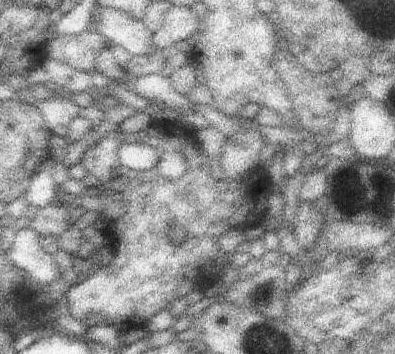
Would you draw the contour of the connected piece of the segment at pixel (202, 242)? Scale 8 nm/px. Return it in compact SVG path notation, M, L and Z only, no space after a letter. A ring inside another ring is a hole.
M165 124L165 130L157 127L155 130L141 131L137 134L133 142L146 144L156 152L157 164L144 171L121 166L118 162L118 156L115 154L118 154L119 136L123 136L123 142L127 142L123 133L113 131L96 141L88 151L78 154L86 174L93 175L97 182L103 182L103 186L99 186L98 189L99 195L113 196L124 201L124 209L118 219L101 220L97 227L103 234L103 243L111 250L113 255L111 261L107 265L98 265L96 271L85 280L67 287L65 298L69 302L65 305L69 306L69 313L75 320L84 321L88 312L98 312L107 322L128 322L132 329L143 330L156 312L171 306L175 297L174 291L184 278L194 278L200 284L211 284L223 271L232 266L231 263L220 265L211 263L215 255L221 252L219 239L230 226L248 227L262 223L265 215L269 213L266 202L271 188L269 182L265 182L264 168L254 173L252 177L246 175L241 179L214 179L208 169L208 158L203 148L196 142L191 131L179 125ZM115 162L118 162L118 176L128 180L127 186L120 193L113 192L110 187L111 176L116 177ZM173 226L181 226L185 232L185 238L181 240L181 244L175 244L171 248L169 232Z

